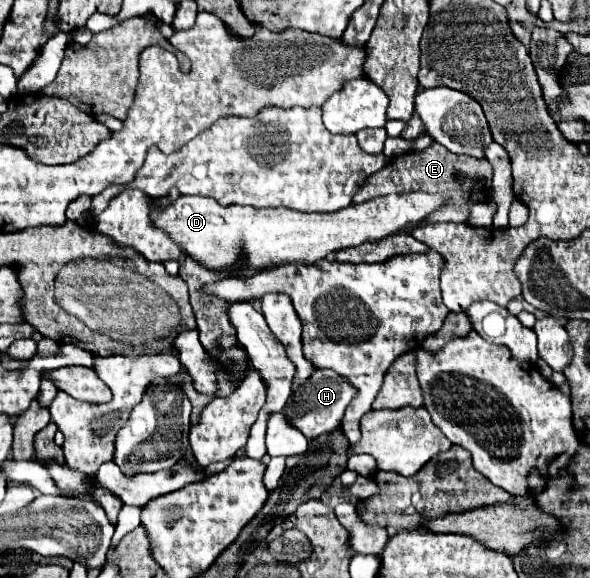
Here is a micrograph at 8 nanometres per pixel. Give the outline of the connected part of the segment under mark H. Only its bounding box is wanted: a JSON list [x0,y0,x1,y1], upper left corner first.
[283,369,357,439]

